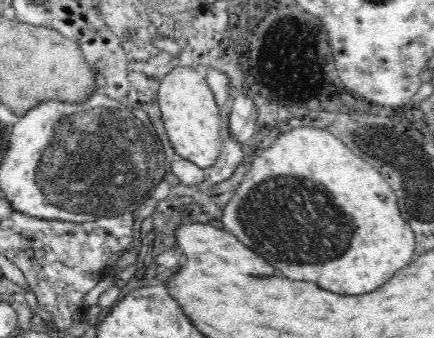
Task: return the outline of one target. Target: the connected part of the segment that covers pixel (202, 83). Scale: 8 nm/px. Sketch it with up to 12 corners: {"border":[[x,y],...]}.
{"border":[[178,66],[158,99],[179,158],[204,171],[224,143],[206,75]]}

